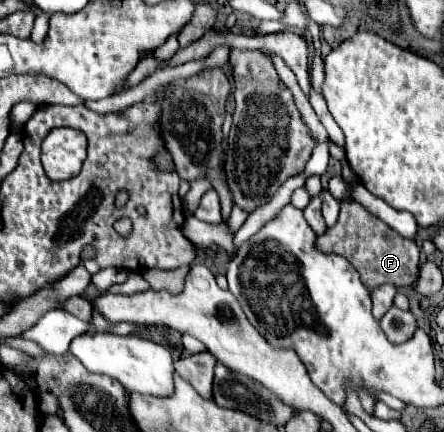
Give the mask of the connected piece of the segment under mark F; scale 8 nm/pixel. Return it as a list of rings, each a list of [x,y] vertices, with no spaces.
[[[348,202],[340,208],[338,222],[328,228],[322,236],[316,238],[316,246],[320,244],[320,252],[338,254],[350,260],[350,264],[358,270],[362,284],[372,292],[382,284],[394,284],[398,288],[410,286],[418,280],[418,246],[414,240],[400,236],[390,226],[386,226],[376,216],[368,214],[360,204]]]

